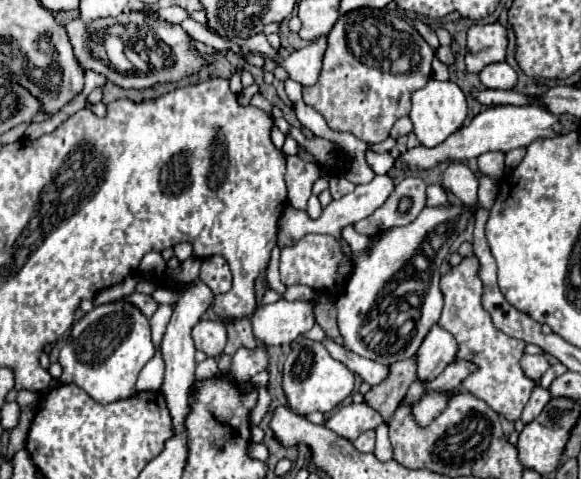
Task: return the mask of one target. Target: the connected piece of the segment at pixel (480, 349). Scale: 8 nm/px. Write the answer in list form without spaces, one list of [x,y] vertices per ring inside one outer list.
[[[468,256],[462,258],[458,266],[452,266],[446,276],[440,278],[440,290],[444,296],[444,310],[438,320],[438,326],[448,330],[456,342],[458,342],[458,352],[456,360],[468,360],[478,366],[476,372],[470,372],[462,380],[462,390],[474,394],[476,398],[484,400],[494,412],[504,416],[506,420],[514,422],[520,418],[522,408],[526,400],[530,398],[536,382],[530,380],[522,368],[520,368],[520,358],[524,354],[526,342],[516,340],[498,328],[494,328],[490,314],[482,308],[482,280],[478,276],[478,258]]]

